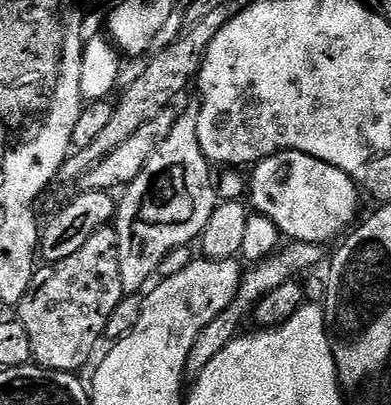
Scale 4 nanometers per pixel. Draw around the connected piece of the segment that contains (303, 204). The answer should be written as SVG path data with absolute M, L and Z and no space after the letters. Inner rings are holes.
M277 152L273 156L266 156L264 160L260 160L254 165L252 172L255 173L250 173L249 176L250 207L256 213L263 213L274 221L280 233L288 241L304 240L310 244L326 245L327 240L333 239L334 236L342 237L356 223L355 215L359 212L360 189L349 174L329 166L324 160L318 160L304 152Z

